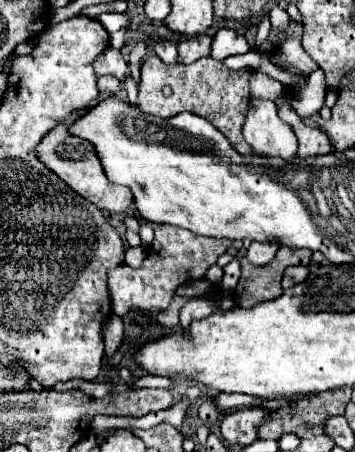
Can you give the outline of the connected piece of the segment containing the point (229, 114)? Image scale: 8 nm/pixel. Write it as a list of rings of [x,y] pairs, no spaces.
[[[156,54],[148,56],[142,62],[142,78],[138,88],[138,106],[144,114],[160,116],[160,118],[172,118],[180,112],[194,112],[208,122],[212,122],[224,136],[230,138],[230,144],[240,154],[250,154],[252,146],[242,138],[240,126],[244,124],[244,114],[248,112],[250,102],[250,90],[248,90],[248,78],[252,74],[252,68],[246,68],[244,72],[228,70],[222,62],[214,58],[200,58],[194,64],[180,64],[180,66],[166,66]]]

